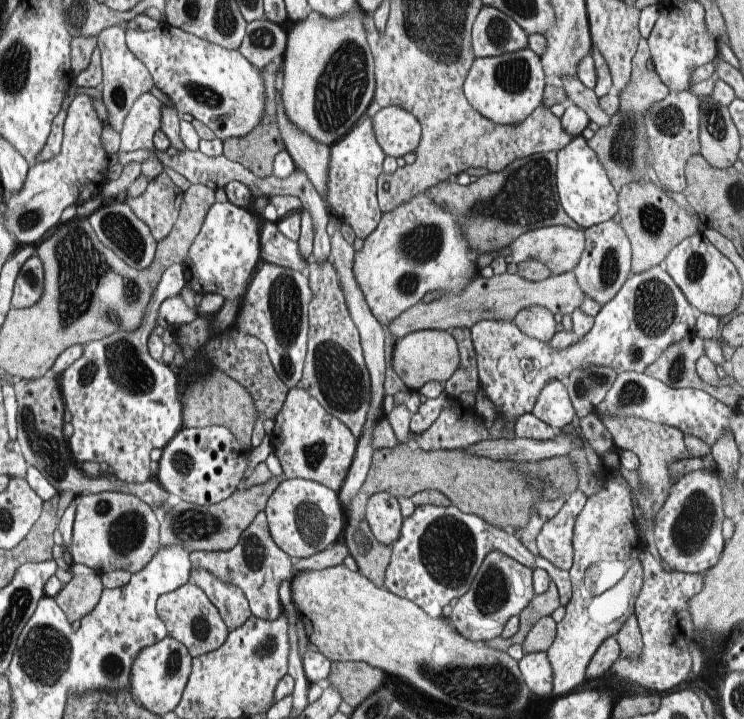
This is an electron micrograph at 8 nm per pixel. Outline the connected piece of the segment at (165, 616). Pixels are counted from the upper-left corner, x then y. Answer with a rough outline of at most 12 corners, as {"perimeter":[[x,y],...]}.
{"perimeter":[[188,582],[157,600],[169,636],[193,657],[220,648],[227,623]]}

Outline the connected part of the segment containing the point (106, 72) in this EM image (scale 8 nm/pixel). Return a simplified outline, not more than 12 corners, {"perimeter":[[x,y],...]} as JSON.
{"perimeter":[[124,25],[97,35],[102,100],[116,132],[154,86]]}

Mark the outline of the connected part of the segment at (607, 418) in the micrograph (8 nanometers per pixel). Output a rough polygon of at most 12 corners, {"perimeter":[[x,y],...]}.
{"perimeter":[[600,414],[615,446],[639,458],[642,518],[670,494],[674,460],[690,458],[676,427]]}

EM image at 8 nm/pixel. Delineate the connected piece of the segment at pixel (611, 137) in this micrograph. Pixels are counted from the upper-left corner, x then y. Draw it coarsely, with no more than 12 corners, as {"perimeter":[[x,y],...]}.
{"perimeter":[[647,39],[632,59],[618,112],[588,146],[619,193],[651,182],[644,114],[670,92]]}

